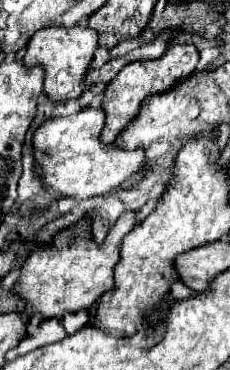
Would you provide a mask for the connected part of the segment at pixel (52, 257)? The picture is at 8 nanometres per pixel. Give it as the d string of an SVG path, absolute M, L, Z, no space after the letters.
M124 213L116 225L106 235L104 243L98 247L90 239L90 221L80 221L68 231L54 237L52 245L36 249L20 267L20 277L16 281L16 295L24 299L34 313L40 313L44 319L62 319L64 313L76 313L90 309L96 299L102 297L108 289L114 287L114 265L120 261L120 247L126 233L136 225L136 213Z

